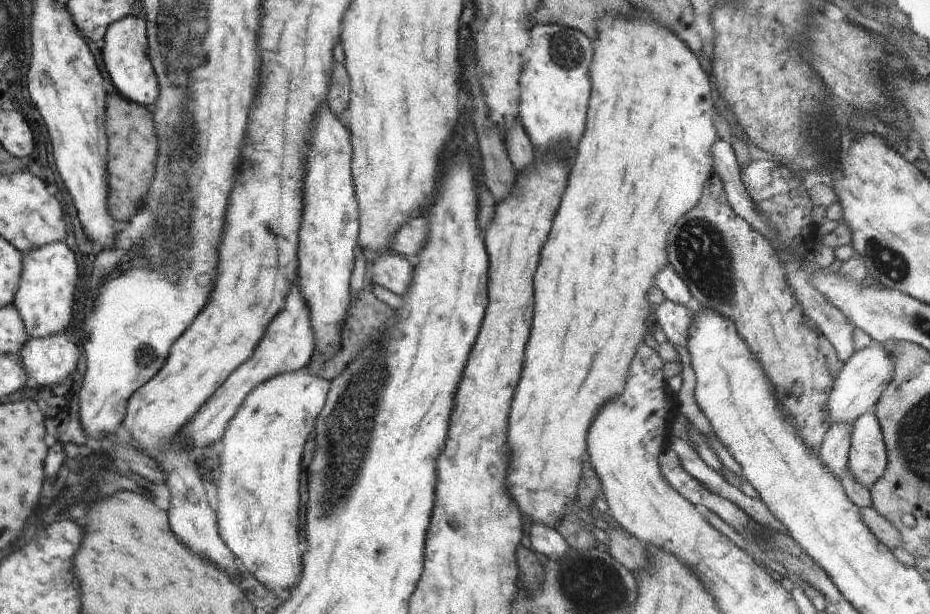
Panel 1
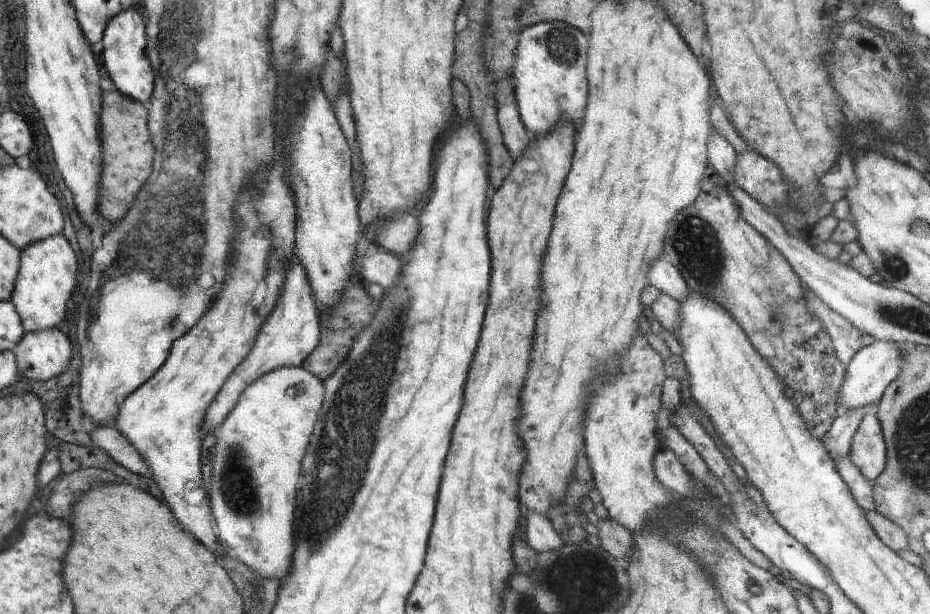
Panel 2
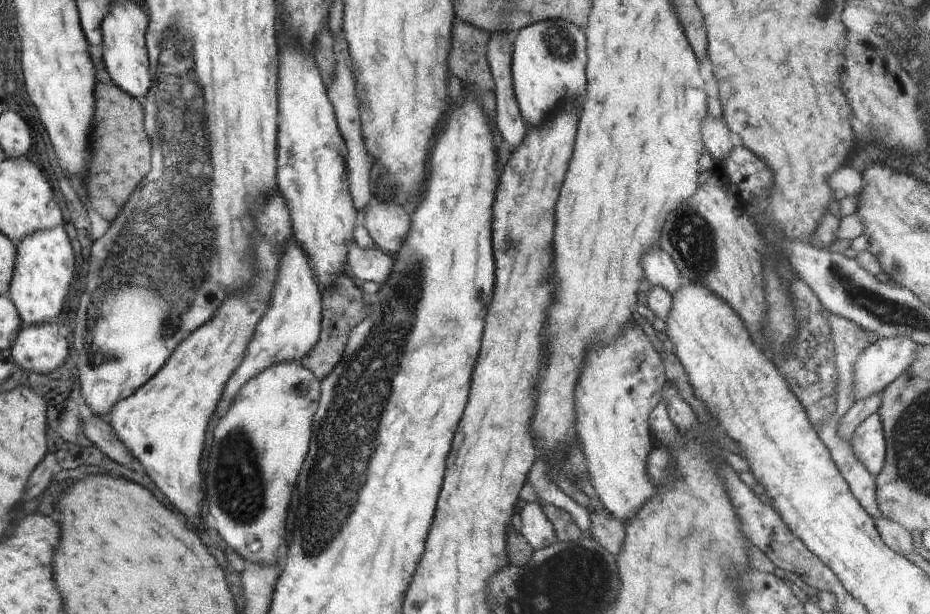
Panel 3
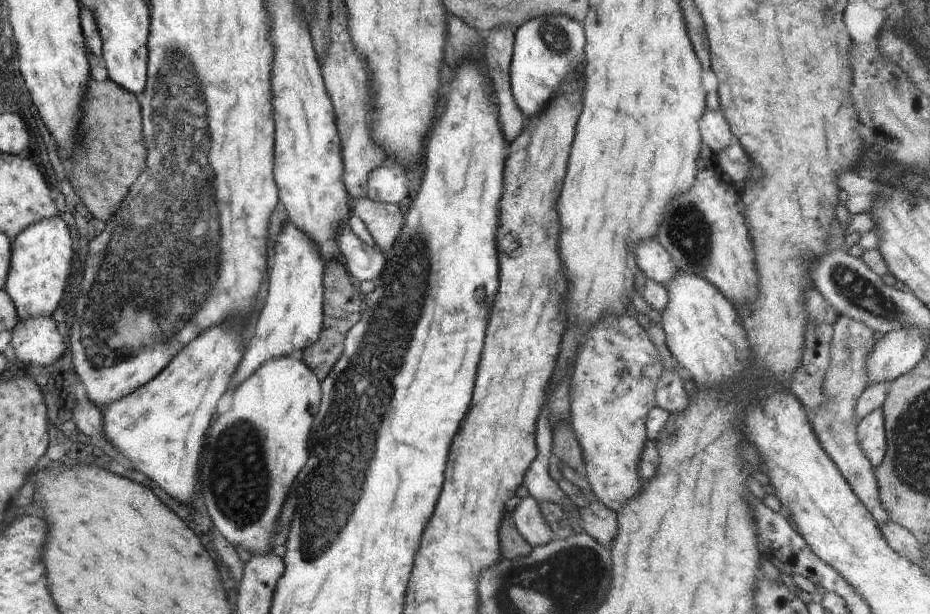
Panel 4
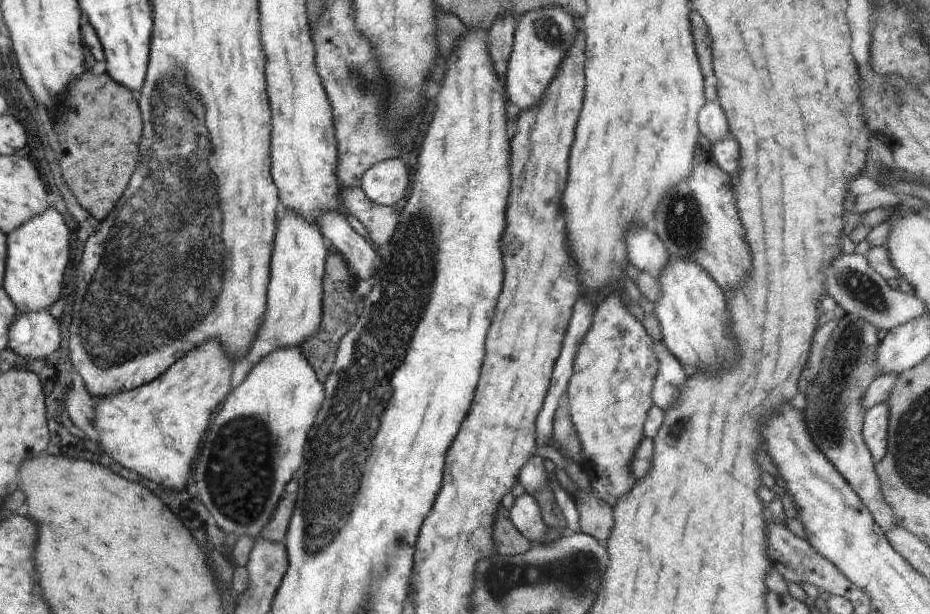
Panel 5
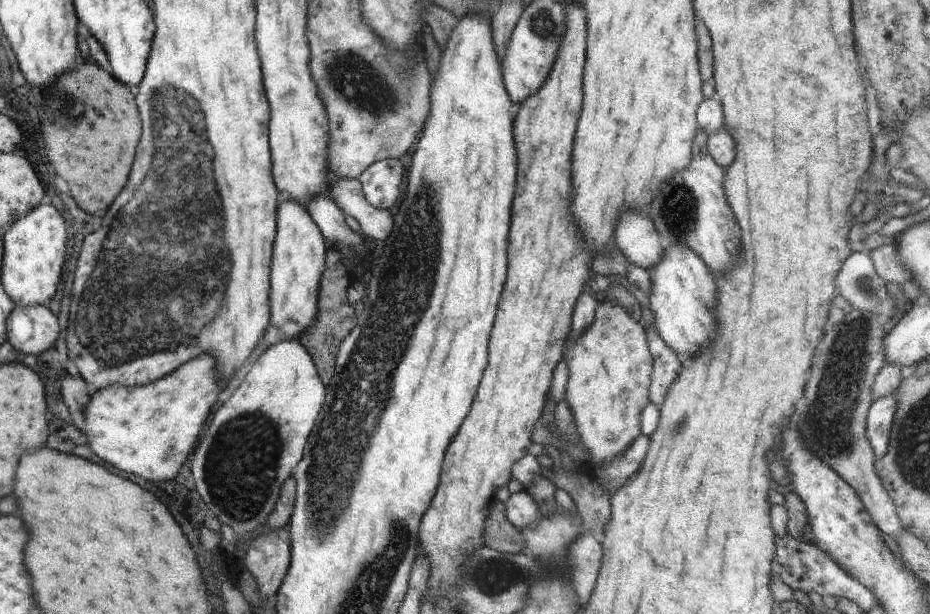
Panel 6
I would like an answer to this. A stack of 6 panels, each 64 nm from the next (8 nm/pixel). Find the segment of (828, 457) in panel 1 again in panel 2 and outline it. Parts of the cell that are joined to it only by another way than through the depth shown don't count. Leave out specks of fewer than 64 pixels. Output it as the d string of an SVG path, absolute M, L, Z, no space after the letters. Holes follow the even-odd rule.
M876 405L872 407L864 407L860 410L852 410L846 412L834 419L832 426L828 429L827 434L823 438L824 448L828 450L830 458L834 461L836 467L836 460L834 458L846 458L851 452L851 442L862 418L868 412L875 411Z

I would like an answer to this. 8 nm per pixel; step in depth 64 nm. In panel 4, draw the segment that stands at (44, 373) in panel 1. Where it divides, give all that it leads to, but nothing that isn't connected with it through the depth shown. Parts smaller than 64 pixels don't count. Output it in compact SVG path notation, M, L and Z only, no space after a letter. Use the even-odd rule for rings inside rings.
M51 316L19 320L12 338L15 358L38 368L56 365L65 353L54 321Z

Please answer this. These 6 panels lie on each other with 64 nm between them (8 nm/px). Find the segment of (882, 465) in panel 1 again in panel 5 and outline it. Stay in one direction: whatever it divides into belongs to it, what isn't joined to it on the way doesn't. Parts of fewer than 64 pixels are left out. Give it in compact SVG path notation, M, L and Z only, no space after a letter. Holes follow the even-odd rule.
M888 401L876 404L865 412L862 424L862 438L870 450L872 462L880 462L887 451L888 438Z

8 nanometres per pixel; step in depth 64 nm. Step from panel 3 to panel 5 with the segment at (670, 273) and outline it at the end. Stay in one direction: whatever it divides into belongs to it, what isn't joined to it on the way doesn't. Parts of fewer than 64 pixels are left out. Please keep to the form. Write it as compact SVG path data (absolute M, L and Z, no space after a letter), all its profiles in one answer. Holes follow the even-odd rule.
M652 227L636 228L626 234L628 260L635 266L635 272L646 272L654 278L662 276L662 270L670 264L672 252L656 236Z

